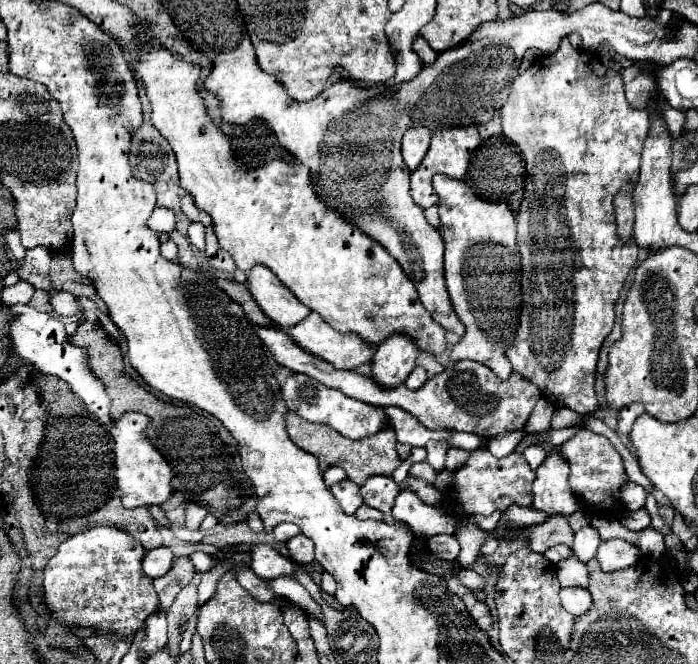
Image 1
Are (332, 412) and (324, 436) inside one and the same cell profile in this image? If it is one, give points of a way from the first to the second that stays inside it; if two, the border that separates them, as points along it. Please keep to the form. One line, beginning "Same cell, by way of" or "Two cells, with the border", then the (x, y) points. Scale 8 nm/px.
Two cells, with the border (288, 411), (293, 411), (297, 416), (309, 422), (332, 426), (332, 429), (337, 430), (339, 434), (353, 440), (371, 437), (391, 424)

